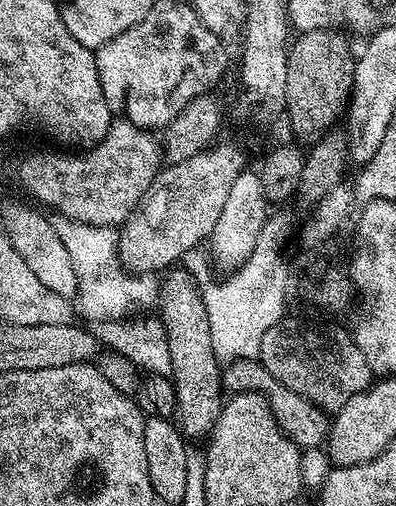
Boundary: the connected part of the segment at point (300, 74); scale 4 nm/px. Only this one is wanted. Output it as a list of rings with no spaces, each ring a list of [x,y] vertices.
[[[316,27],[298,34],[299,38],[290,42],[287,51],[287,86],[285,95],[287,103],[285,114],[291,120],[291,133],[300,146],[316,145],[331,129],[336,128],[335,121],[344,116],[349,105],[351,89],[355,86],[356,58],[351,57],[351,45],[347,42],[348,34],[335,27]]]

